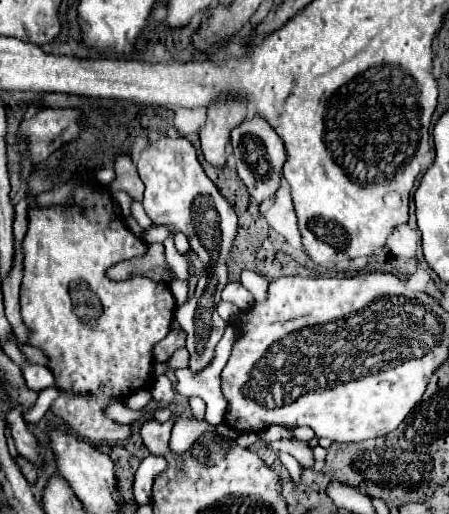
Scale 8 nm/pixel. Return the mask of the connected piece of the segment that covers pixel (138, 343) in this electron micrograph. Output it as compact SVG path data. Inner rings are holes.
M97 185L97 187L81 187L81 189L77 189L77 193L75 193L75 207L73 207L73 209L65 209L65 211L59 209L59 207L47 207L47 209L37 207L37 209L31 209L31 213L29 213L29 229L27 229L27 235L25 235L25 239L23 239L21 245L23 245L23 281L21 281L21 297L19 297L19 301L21 301L21 319L23 319L23 325L25 325L27 331L29 331L27 345L37 347L37 349L41 349L41 351L47 355L47 359L49 359L47 367L49 367L49 371L51 371L53 377L55 377L55 387L63 393L63 395L59 395L59 397L53 401L51 413L53 413L55 417L59 417L73 433L85 437L85 439L89 439L91 443L101 443L101 441L121 443L121 441L129 439L129 437L131 437L131 425L121 425L121 423L117 423L117 421L111 421L111 419L105 415L105 409L107 409L107 405L109 405L113 399L123 401L123 399L127 399L129 395L133 395L133 393L137 393L137 391L141 391L141 389L151 391L151 387L153 387L153 383L155 383L155 377L153 377L153 347L171 331L171 323L173 323L173 319L175 319L175 309L177 309L177 303L175 303L175 297L173 297L169 285L163 283L163 281L147 279L147 277L133 277L133 279L129 279L129 281L109 281L109 279L105 279L105 269L109 269L113 263L119 263L119 261L125 261L125 259L143 255L143 253L147 251L147 247L125 227L121 215L117 215L117 211L115 211L115 207L113 207L111 195L107 195L99 185ZM81 291L87 291L89 295L95 293L93 297L97 297L99 303L89 303L89 305L87 305L87 303L79 303L79 301L83 299L83 293L81 293Z

